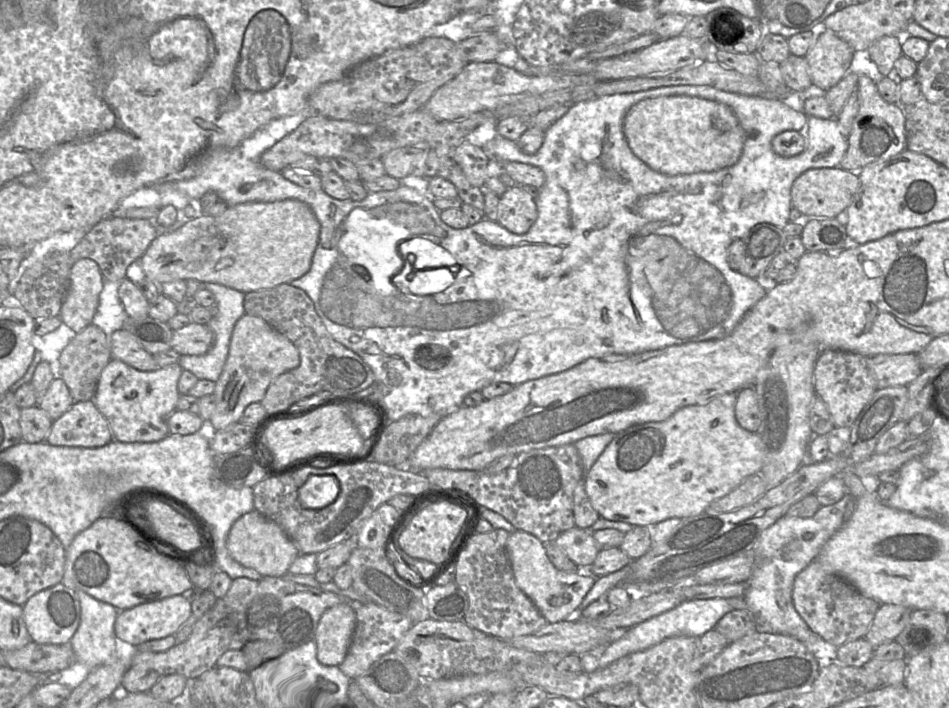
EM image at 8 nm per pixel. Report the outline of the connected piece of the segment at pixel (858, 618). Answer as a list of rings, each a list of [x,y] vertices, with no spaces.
[[[817,558],[796,575],[792,602],[810,630],[835,647],[863,638],[880,605],[861,594],[846,580],[827,572]]]

